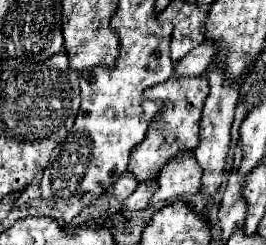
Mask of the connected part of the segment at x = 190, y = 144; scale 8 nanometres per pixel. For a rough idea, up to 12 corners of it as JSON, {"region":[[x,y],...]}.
{"region":[[171,76],[143,92],[161,102],[131,152],[139,182],[199,144],[205,76]]}

